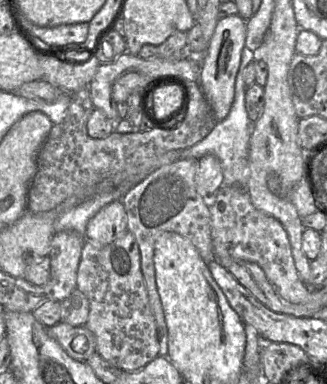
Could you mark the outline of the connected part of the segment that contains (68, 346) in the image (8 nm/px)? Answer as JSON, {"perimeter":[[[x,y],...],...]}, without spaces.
{"perimeter":[[[59,322],[47,327],[47,332],[74,360],[85,362],[96,352],[96,338],[84,325],[72,326]]]}

